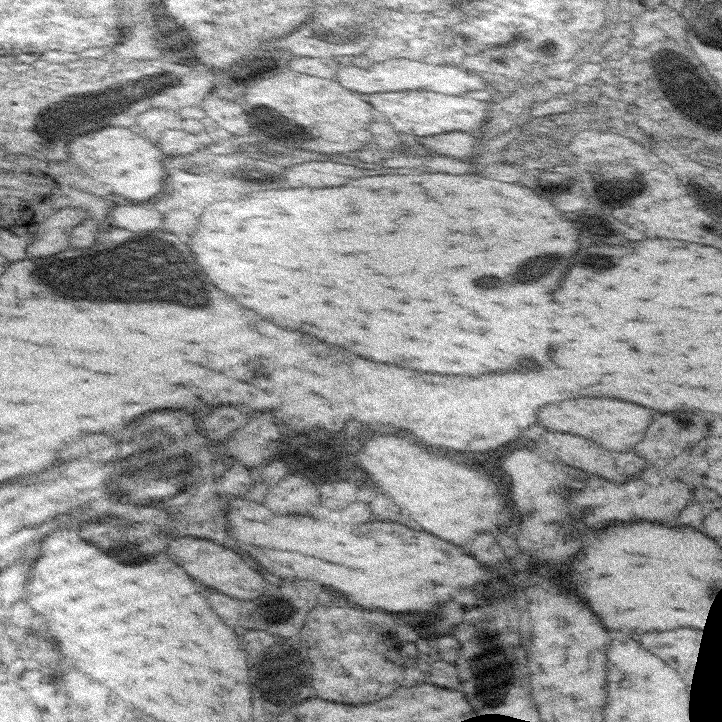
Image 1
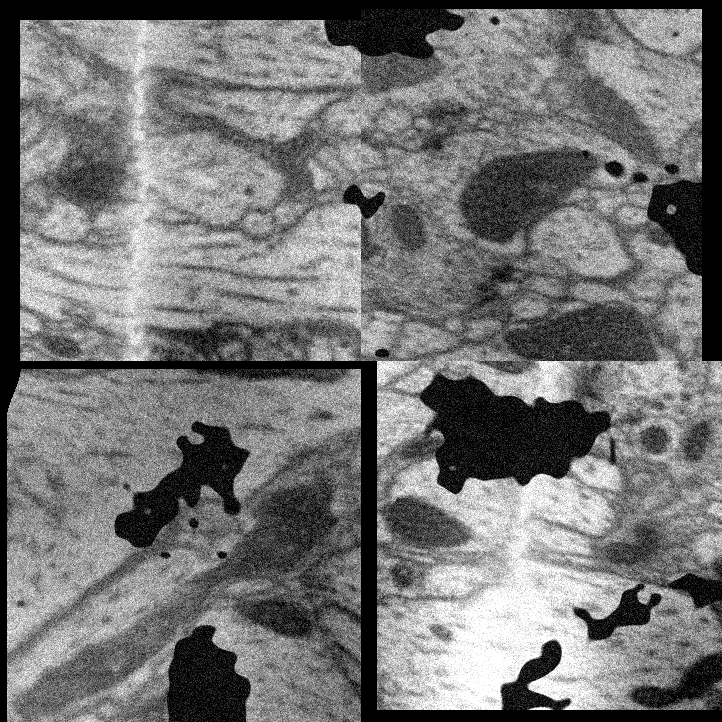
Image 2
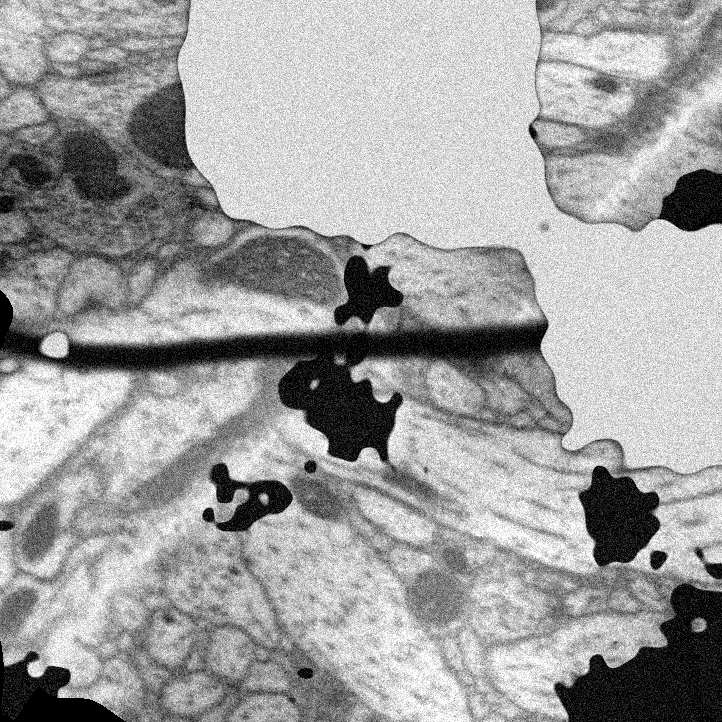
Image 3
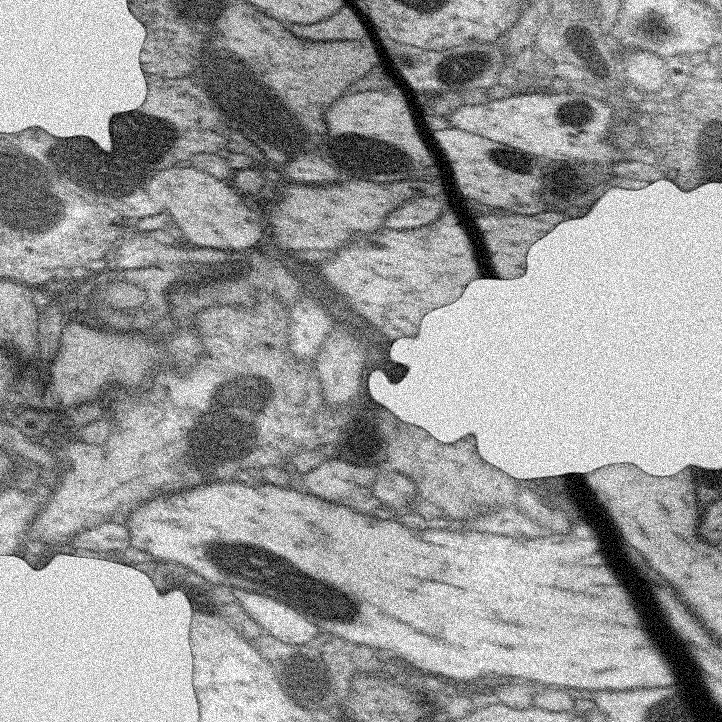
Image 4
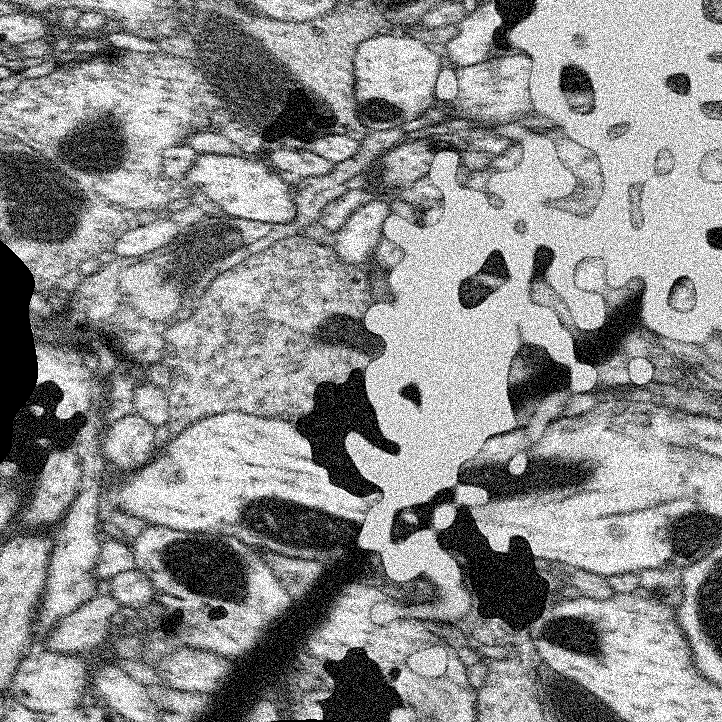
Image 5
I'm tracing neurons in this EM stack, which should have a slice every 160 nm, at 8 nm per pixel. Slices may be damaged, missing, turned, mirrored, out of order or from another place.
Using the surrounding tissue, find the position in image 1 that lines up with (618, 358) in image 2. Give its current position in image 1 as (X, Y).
(176, 290)

